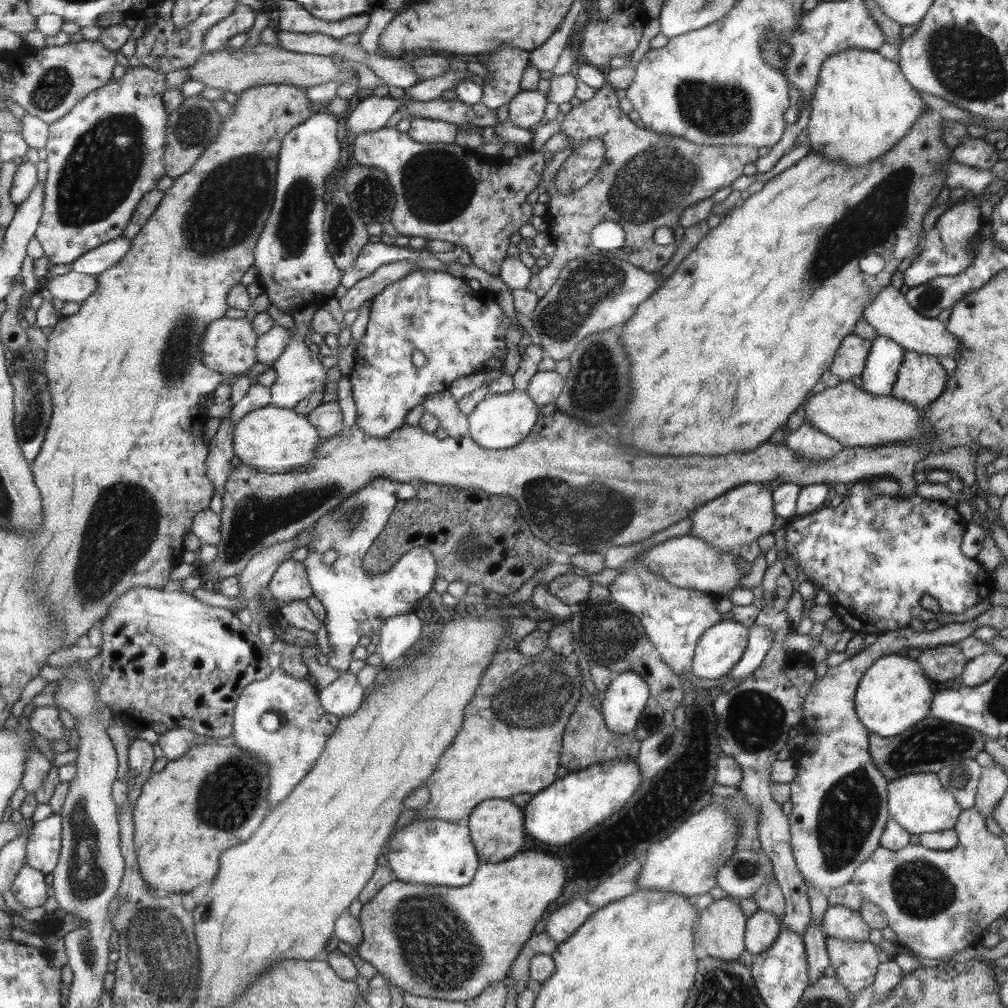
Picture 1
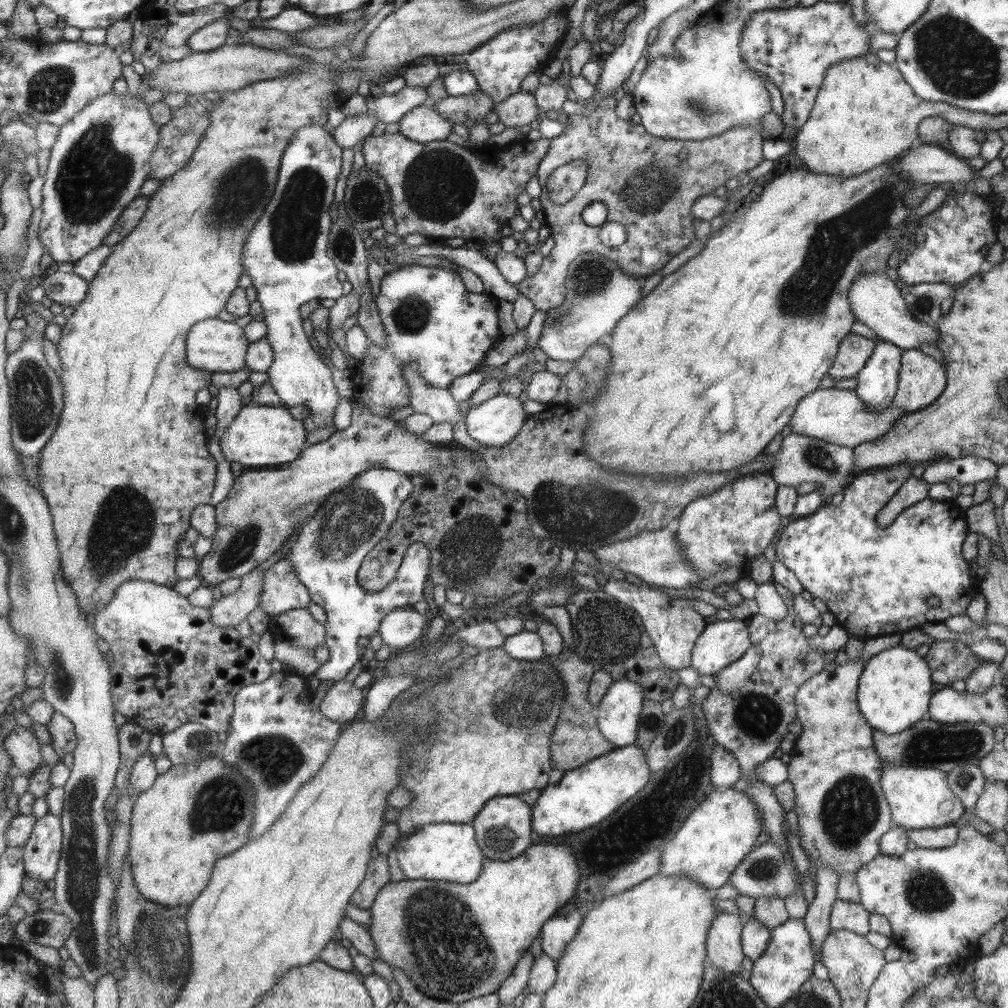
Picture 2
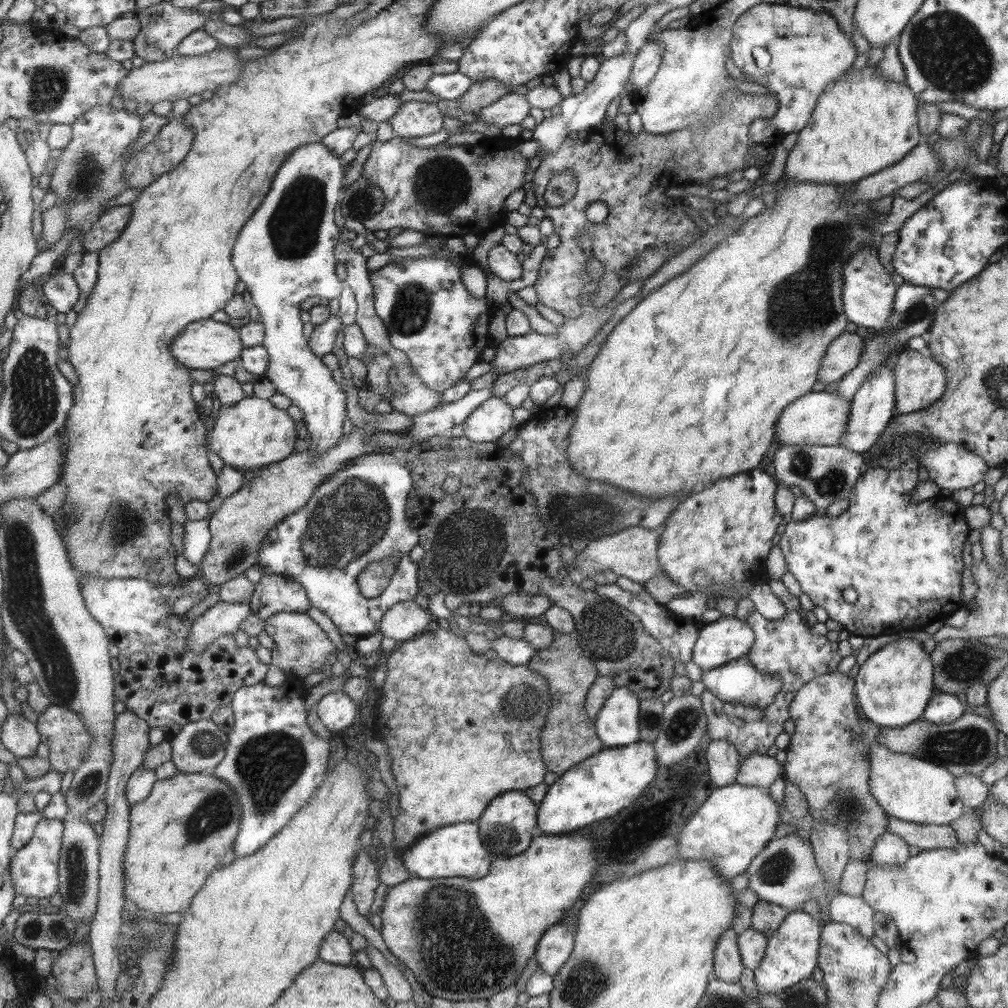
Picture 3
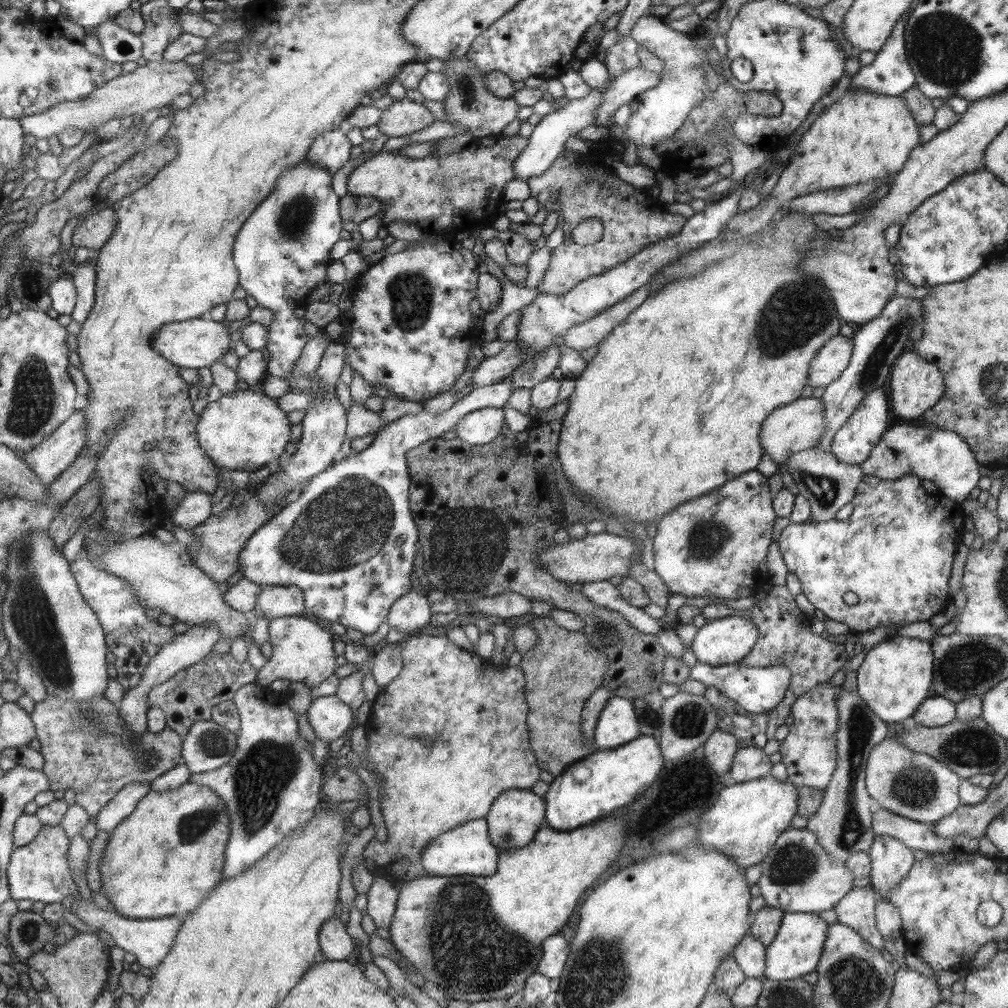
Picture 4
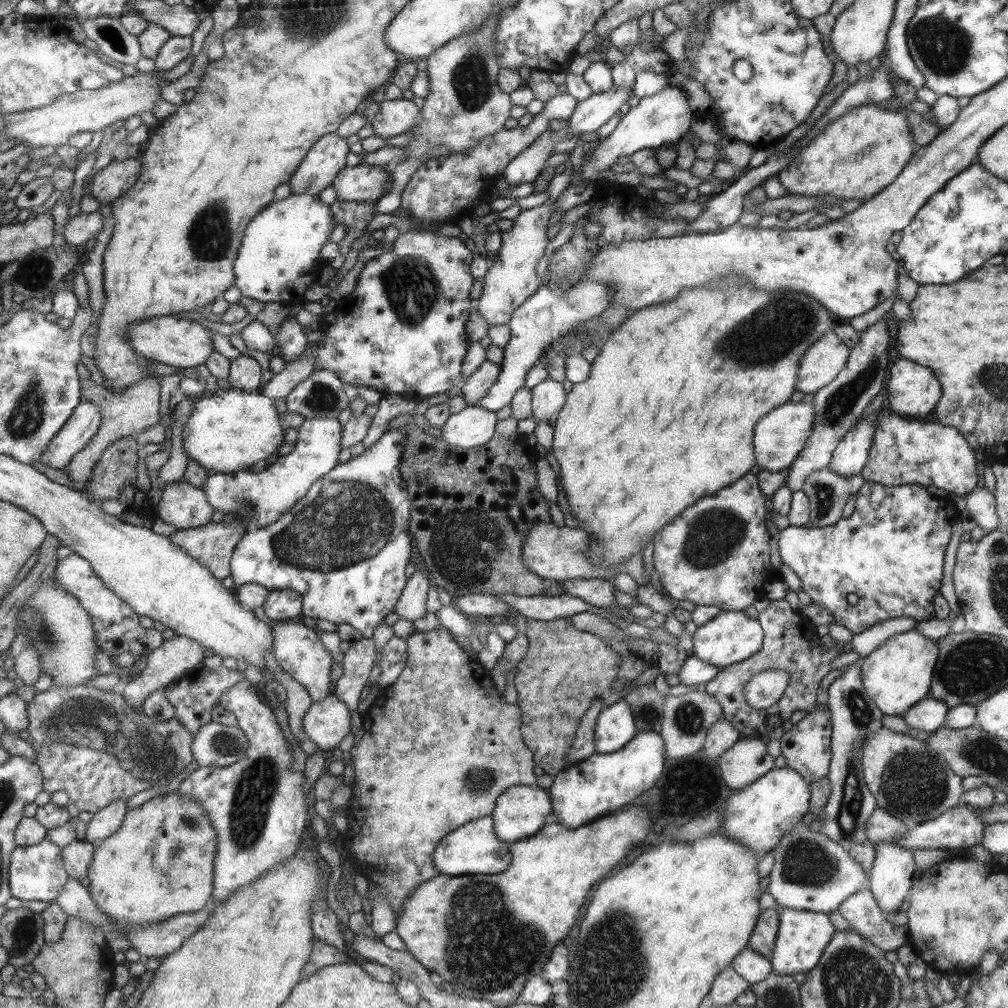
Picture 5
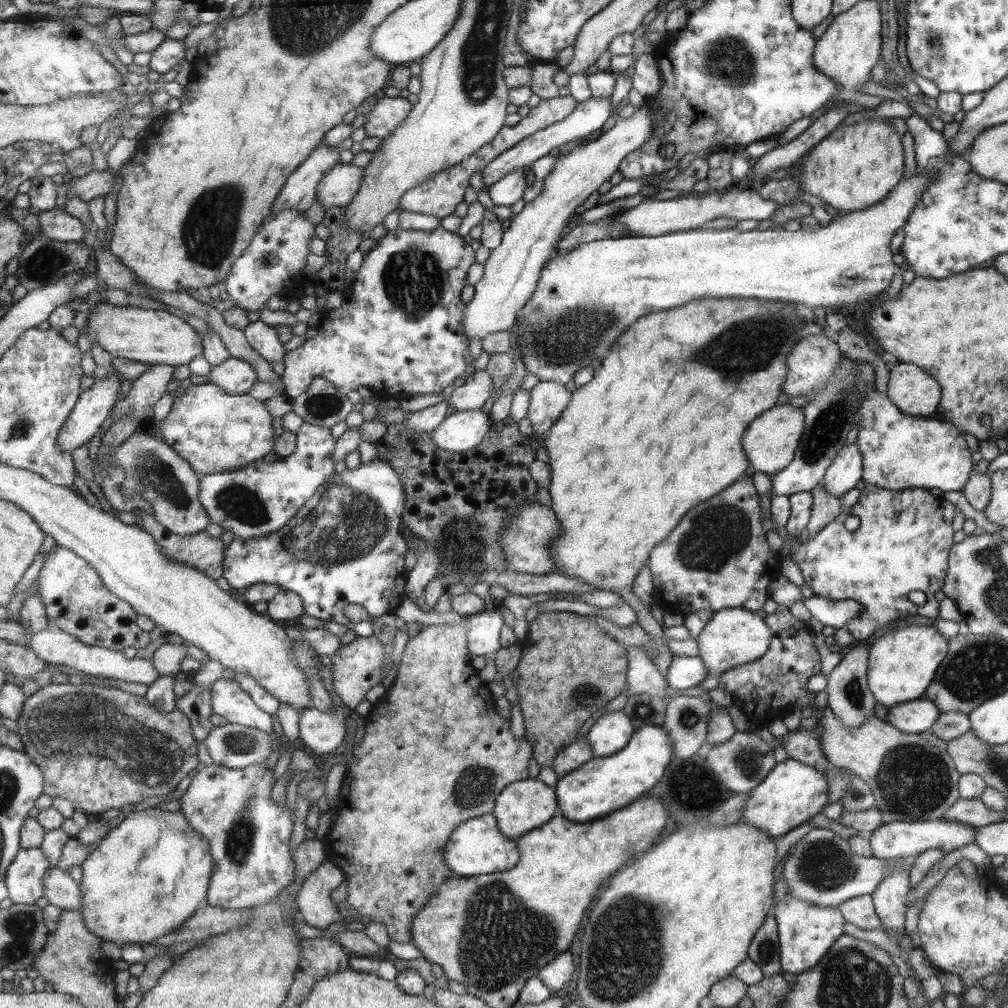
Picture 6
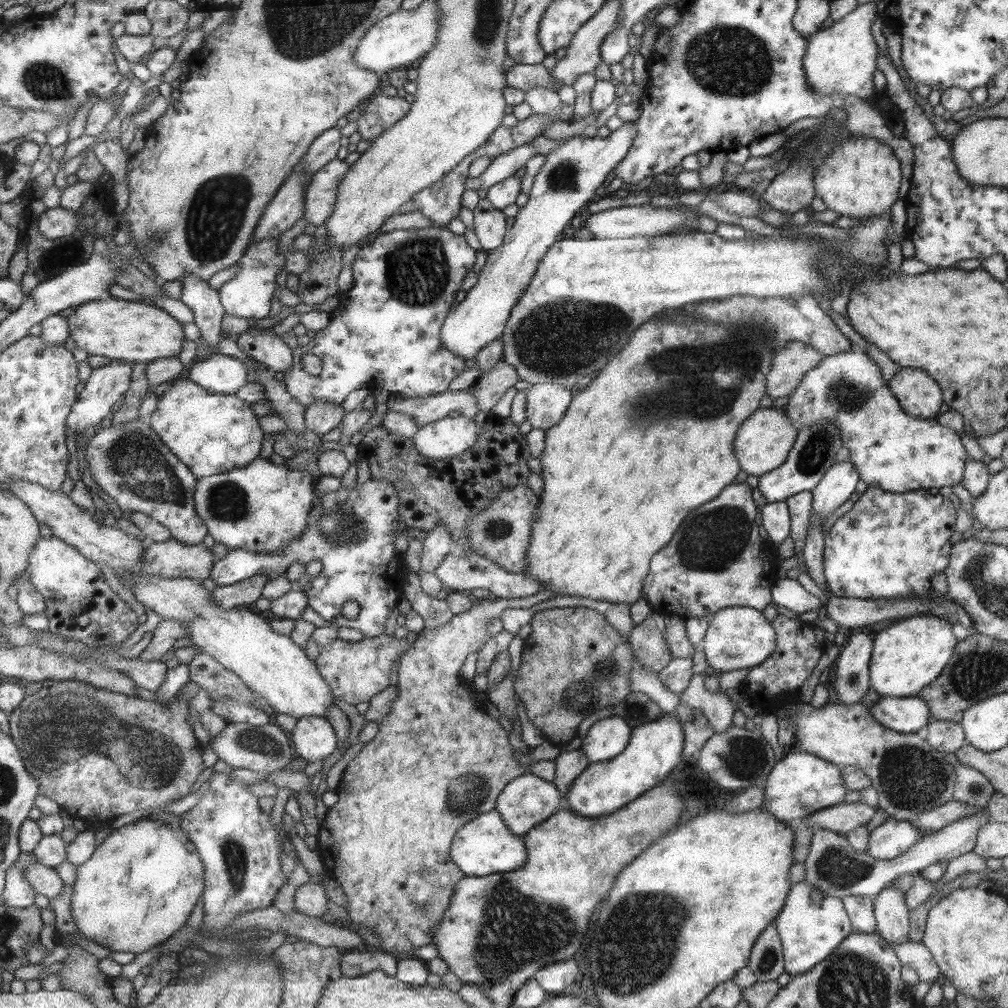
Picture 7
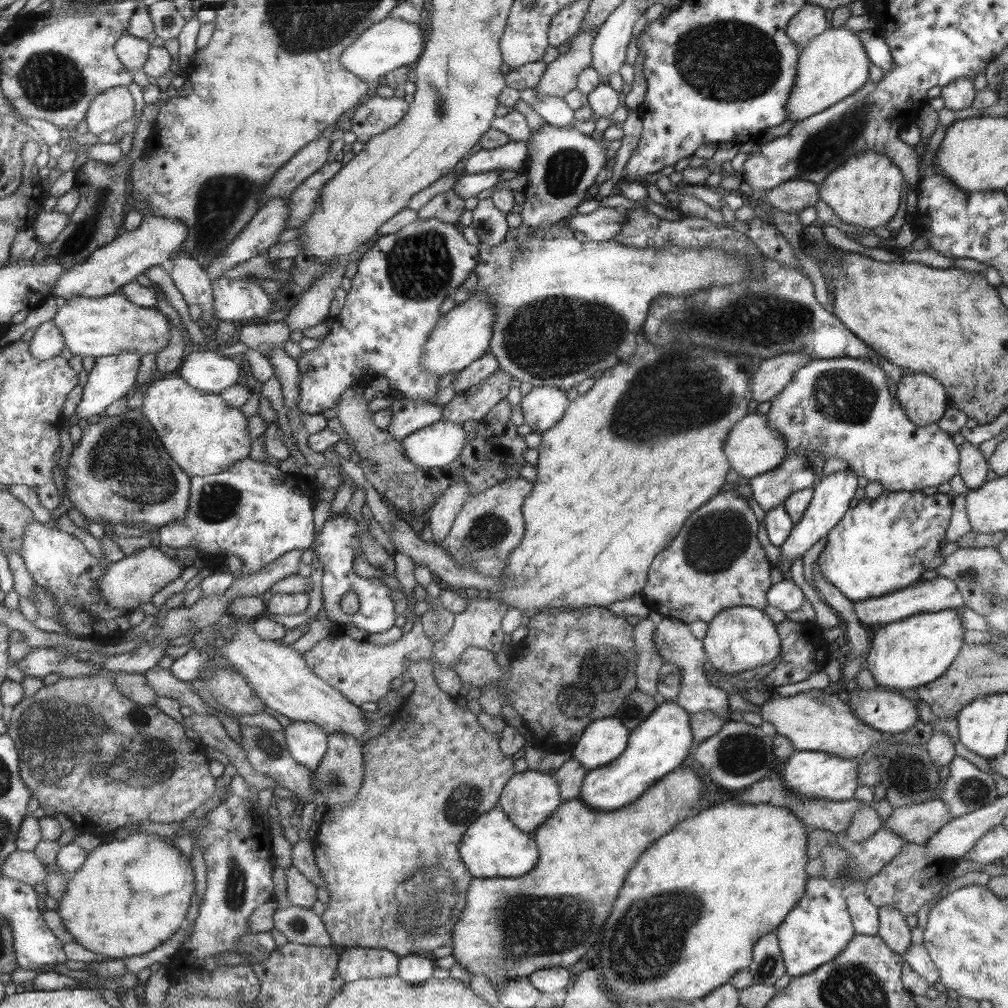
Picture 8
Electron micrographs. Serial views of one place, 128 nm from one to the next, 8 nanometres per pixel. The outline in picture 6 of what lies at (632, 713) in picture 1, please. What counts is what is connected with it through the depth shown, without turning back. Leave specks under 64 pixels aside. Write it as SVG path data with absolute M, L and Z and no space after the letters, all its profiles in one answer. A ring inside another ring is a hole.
M606 712L599 717L587 734L592 754L596 758L610 757L620 753L629 744L636 732L632 721L625 712Z

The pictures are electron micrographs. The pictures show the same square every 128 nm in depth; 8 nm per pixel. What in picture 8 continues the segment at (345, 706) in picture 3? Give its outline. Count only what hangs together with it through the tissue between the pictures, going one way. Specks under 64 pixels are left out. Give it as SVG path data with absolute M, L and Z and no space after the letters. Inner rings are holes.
M292 721L282 731L292 758L314 771L328 748L326 731L315 722L300 721Z

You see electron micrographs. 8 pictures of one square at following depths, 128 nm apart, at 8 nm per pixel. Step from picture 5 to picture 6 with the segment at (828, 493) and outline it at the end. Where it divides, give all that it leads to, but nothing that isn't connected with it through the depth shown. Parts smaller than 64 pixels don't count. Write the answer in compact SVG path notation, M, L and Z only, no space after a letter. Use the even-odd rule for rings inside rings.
M823 484L811 490L814 502L809 523L806 527L807 536L816 536L829 522L832 522L844 505L840 498L827 494Z

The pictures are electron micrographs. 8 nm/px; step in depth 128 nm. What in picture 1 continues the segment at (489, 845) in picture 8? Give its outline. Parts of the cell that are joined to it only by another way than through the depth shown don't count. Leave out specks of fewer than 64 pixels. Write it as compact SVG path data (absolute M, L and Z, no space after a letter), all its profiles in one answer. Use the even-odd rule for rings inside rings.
M415 819L406 827L396 829L385 854L398 881L413 884L438 884L438 886L466 886L478 870L478 854L467 824L440 820Z

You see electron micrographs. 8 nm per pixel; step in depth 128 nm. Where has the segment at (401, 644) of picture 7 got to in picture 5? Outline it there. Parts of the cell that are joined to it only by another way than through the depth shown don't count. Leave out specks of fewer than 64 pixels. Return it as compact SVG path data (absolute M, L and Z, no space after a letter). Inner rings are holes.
M372 639L355 640L344 653L342 660L343 674L337 680L335 695L353 711L354 734L362 728L362 719L358 713L360 692L370 682L370 674L377 656L377 645Z

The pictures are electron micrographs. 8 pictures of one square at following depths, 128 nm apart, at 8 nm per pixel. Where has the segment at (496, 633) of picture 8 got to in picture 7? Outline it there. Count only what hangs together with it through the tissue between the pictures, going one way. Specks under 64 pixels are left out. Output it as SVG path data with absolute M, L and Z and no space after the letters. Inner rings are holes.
M542 590L540 592L537 592L536 594L533 594L529 597L524 598L513 598L513 599L507 599L504 600L504 598L489 598L489 599L482 599L482 601L474 600L471 609L467 610L466 612L454 615L448 624L445 624L444 626L439 626L438 628L424 628L422 629L417 636L416 641L411 644L411 648L409 650L405 651L405 654L400 658L400 662L398 665L398 690L399 695L397 699L394 701L393 705L391 706L391 711L384 715L380 720L377 720L380 730L376 734L376 736L371 740L369 743L365 743L363 746L363 749L360 751L360 753L357 754L357 756L349 762L349 765L346 767L344 774L342 774L342 779L340 780L340 784L338 785L336 792L338 794L338 797L340 797L339 802L336 802L334 806L328 809L328 814L326 814L326 820L324 820L321 830L318 833L318 839L320 842L320 846L316 849L316 851L320 855L320 859L322 859L323 866L325 867L326 873L330 875L332 879L334 879L344 891L344 894L346 895L346 912L348 913L348 918L350 919L350 923L352 924L342 924L343 921L336 920L333 925L339 926L339 928L350 930L350 932L354 932L358 934L358 932L354 931L354 929L368 929L368 931L376 932L377 939L379 940L379 946L380 950L383 950L384 952L390 953L390 954L398 954L398 960L404 960L404 959L412 959L414 958L414 950L417 948L420 948L421 946L426 946L426 944L433 944L435 942L435 931L436 927L438 927L438 923L442 921L442 917L444 917L444 914L446 914L446 910L449 910L449 906L451 905L451 898L453 898L453 894L455 893L455 888L457 888L457 885L461 880L465 877L465 872L453 861L452 858L452 849L453 849L453 840L456 838L457 833L459 830L461 830L462 827L464 827L468 822L474 821L476 818L479 818L482 814L491 812L494 809L497 809L497 799L501 797L502 791L505 790L506 786L509 785L510 782L512 782L514 779L518 777L522 777L524 775L524 772L527 772L527 770L524 770L524 768L520 768L520 764L514 760L514 752L512 752L512 748L510 748L510 744L508 744L508 734L502 730L502 726L496 722L496 720L492 720L492 717L488 718L486 714L484 714L484 710L482 710L482 706L480 704L476 704L476 708L474 708L474 693L472 692L472 688L470 688L470 684L468 682L462 682L460 680L460 676L458 676L458 670L460 670L460 664L464 664L464 661L466 660L466 656L468 654L472 654L472 652L479 652L484 644L491 638L489 635L488 625L489 620L491 618L499 618L502 612L506 610L506 608L531 608L534 606L534 604L540 604L540 602L548 600L549 598L552 598L553 596L560 595L555 594L555 592L550 592L549 590Z

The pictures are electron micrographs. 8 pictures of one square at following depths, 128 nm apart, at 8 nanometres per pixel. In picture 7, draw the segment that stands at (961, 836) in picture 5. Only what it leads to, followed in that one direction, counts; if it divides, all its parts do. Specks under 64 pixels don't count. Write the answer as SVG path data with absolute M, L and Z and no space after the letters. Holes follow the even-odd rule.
M889 818L869 835L867 854L877 860L893 860L905 854L924 834L909 821Z

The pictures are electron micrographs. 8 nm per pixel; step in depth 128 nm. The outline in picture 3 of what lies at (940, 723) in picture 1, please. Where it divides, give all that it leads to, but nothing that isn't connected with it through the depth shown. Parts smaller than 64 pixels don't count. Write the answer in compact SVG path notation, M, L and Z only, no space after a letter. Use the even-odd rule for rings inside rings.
M965 712L951 726L932 724L924 719L918 719L900 728L881 727L877 742L895 753L911 754L935 765L950 768L956 777L967 773L981 776L998 757L996 751L998 733L999 730L996 730L993 722L984 715Z

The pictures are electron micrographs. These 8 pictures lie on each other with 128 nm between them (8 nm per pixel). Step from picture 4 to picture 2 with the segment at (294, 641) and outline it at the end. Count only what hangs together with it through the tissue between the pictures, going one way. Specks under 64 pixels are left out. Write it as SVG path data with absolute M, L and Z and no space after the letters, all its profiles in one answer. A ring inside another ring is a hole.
M295 608L273 616L271 622L278 624L282 634L286 634L283 641L292 646L315 651L326 642L325 626L318 623L306 608Z

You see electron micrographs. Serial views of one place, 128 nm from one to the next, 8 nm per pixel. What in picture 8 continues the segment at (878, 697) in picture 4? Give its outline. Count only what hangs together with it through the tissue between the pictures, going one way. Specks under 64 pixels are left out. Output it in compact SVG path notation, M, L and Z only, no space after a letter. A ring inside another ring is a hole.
M955 608L916 613L879 626L871 639L866 667L879 688L908 690L934 682L944 676L957 660L965 642L962 616Z

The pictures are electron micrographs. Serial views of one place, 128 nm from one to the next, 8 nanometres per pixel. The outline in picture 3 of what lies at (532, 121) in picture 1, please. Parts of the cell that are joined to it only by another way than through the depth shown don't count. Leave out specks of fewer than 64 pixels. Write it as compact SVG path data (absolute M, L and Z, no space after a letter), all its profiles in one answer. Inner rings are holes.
M508 92L494 104L478 109L477 118L486 124L494 124L503 129L510 124L521 124L522 120L528 116L530 108L526 96Z

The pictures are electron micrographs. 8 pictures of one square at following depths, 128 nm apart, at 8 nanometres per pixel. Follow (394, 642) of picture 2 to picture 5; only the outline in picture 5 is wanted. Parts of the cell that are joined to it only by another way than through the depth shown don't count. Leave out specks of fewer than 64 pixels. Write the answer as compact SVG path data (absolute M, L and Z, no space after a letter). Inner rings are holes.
M417 570L410 576L401 602L396 606L395 613L402 619L414 622L427 613L427 594L432 583L429 581L428 572Z

